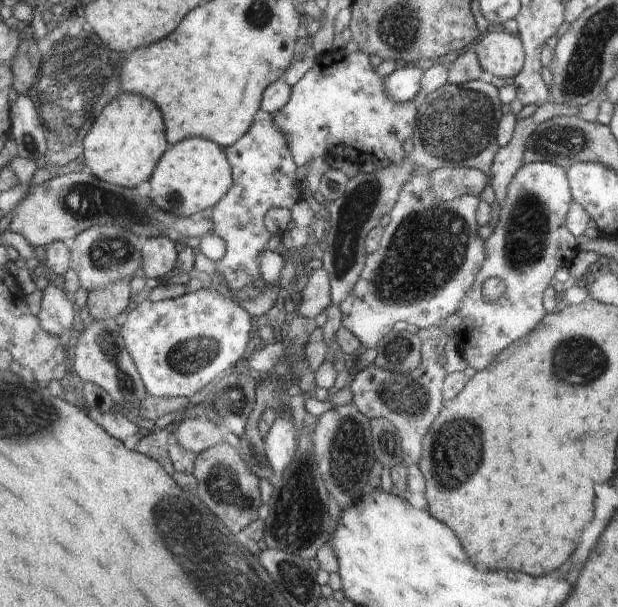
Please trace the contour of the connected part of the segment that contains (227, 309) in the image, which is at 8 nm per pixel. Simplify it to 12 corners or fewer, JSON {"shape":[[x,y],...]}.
{"shape":[[210,288],[132,308],[148,396],[189,399],[244,357],[250,315]]}

